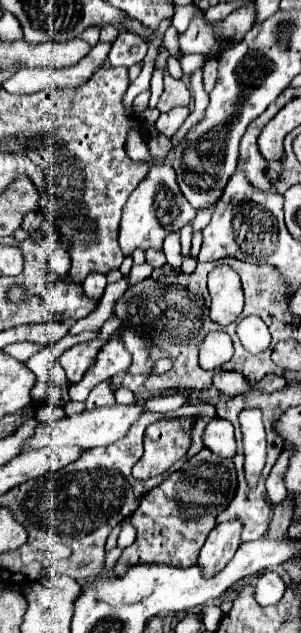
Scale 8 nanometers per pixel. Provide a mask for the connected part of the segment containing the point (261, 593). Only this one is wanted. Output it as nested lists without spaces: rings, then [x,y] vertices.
[[[269,571],[269,573],[263,573],[255,585],[255,599],[259,605],[275,605],[285,593],[285,583],[283,579]]]

